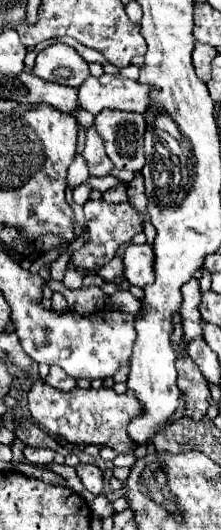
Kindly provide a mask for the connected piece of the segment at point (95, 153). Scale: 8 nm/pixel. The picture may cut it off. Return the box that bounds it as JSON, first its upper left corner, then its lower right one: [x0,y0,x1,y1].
[82,126,114,178]

